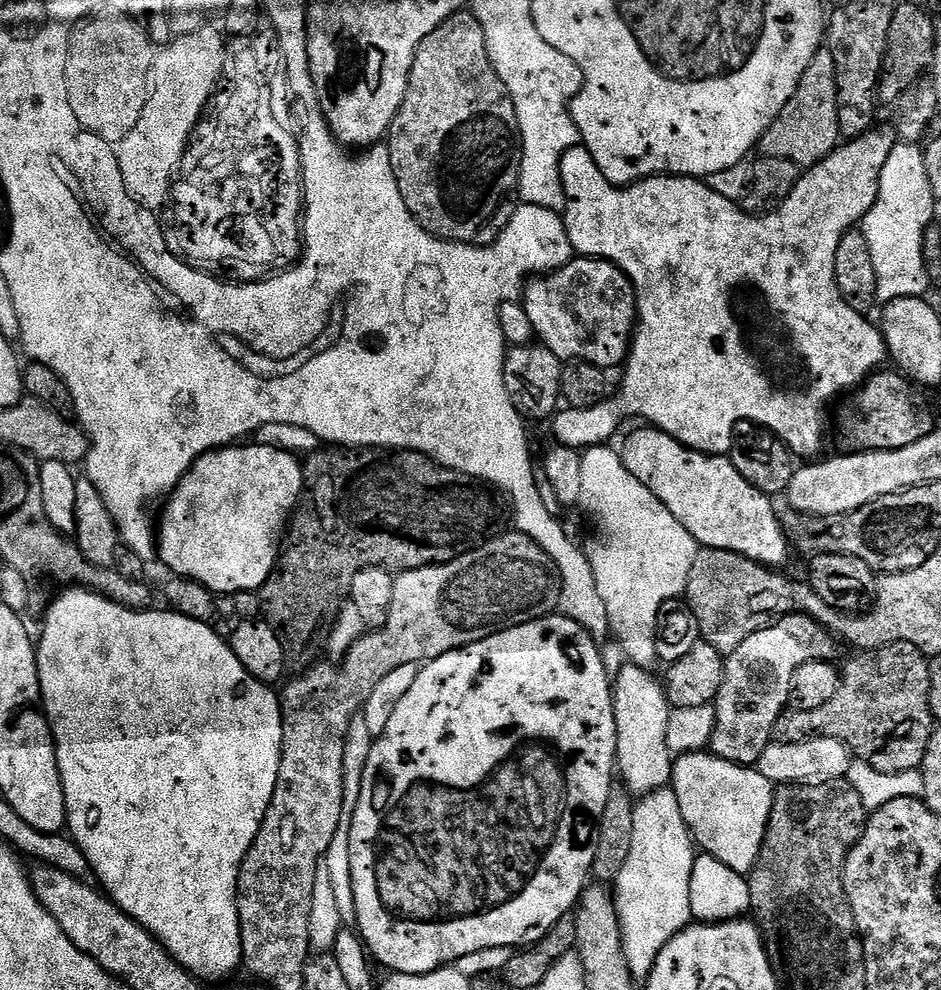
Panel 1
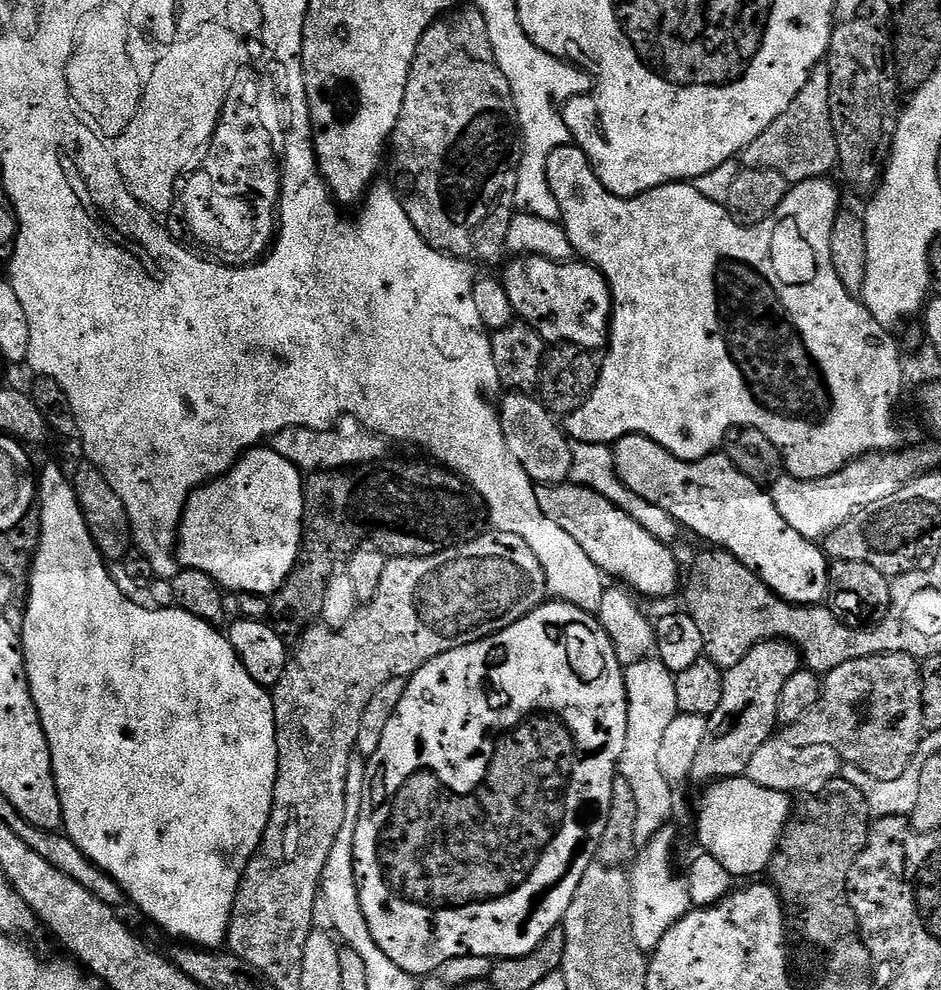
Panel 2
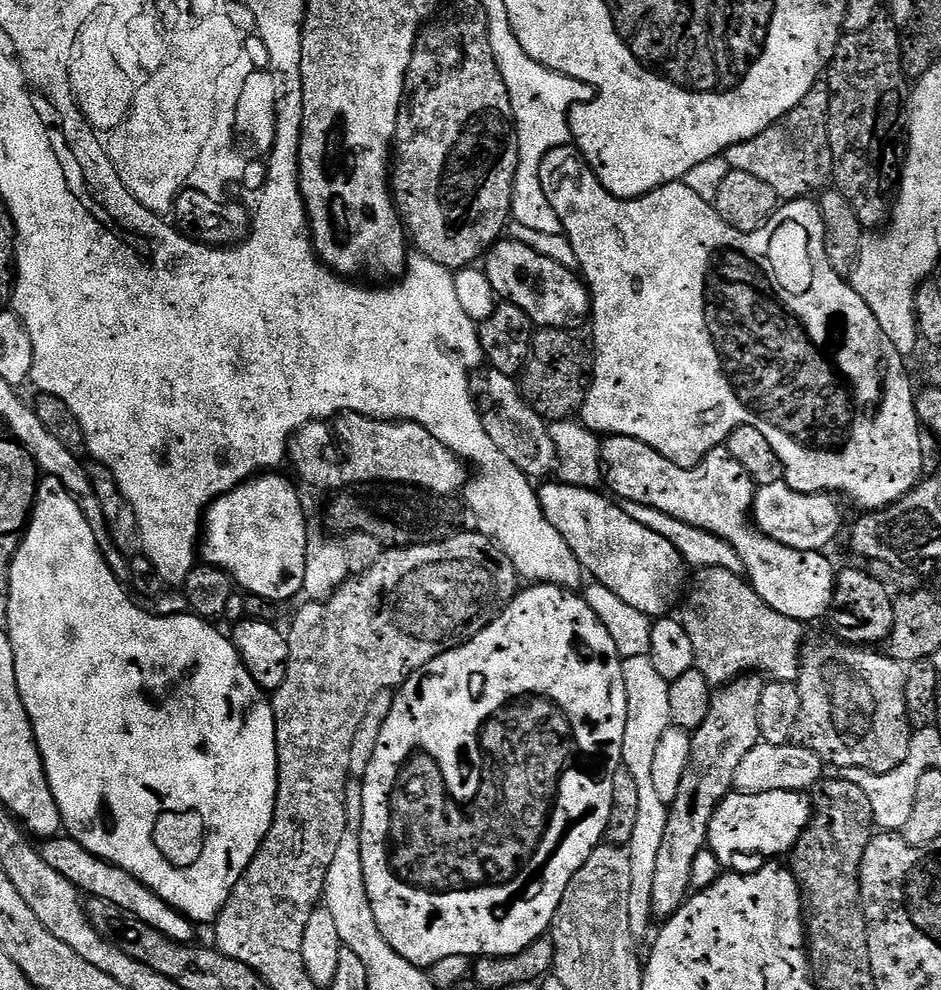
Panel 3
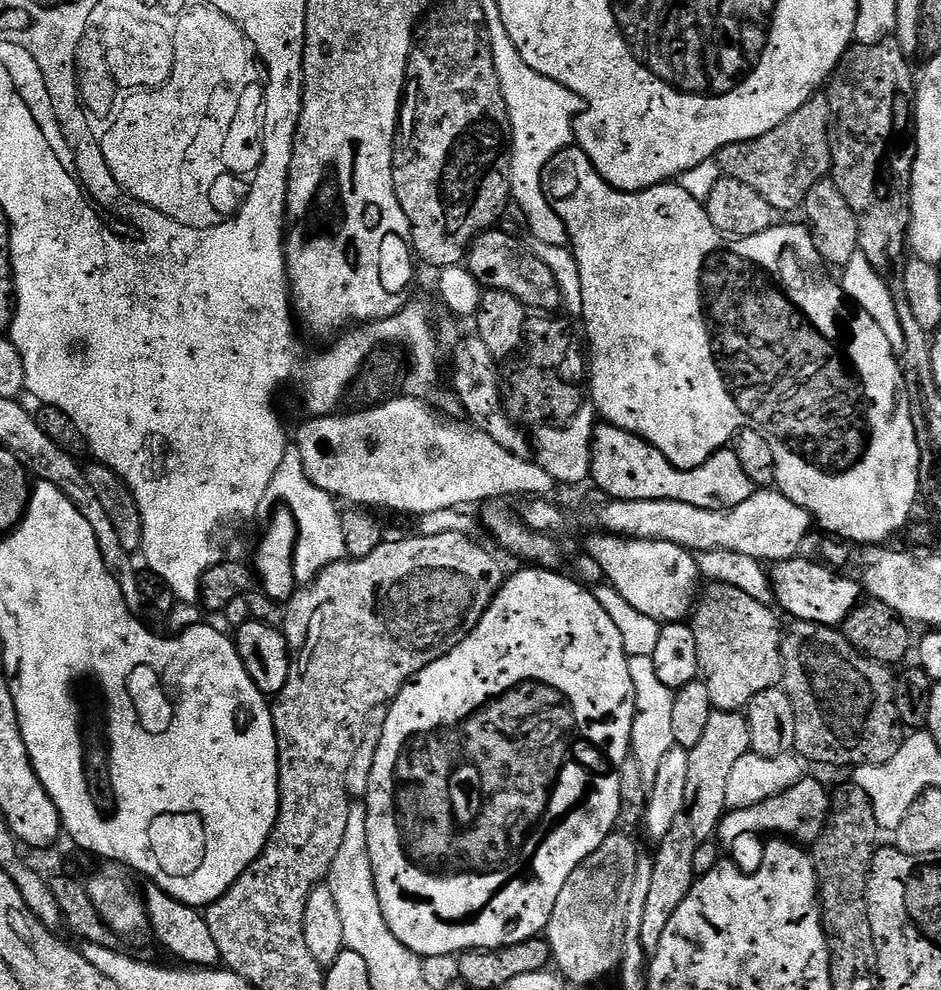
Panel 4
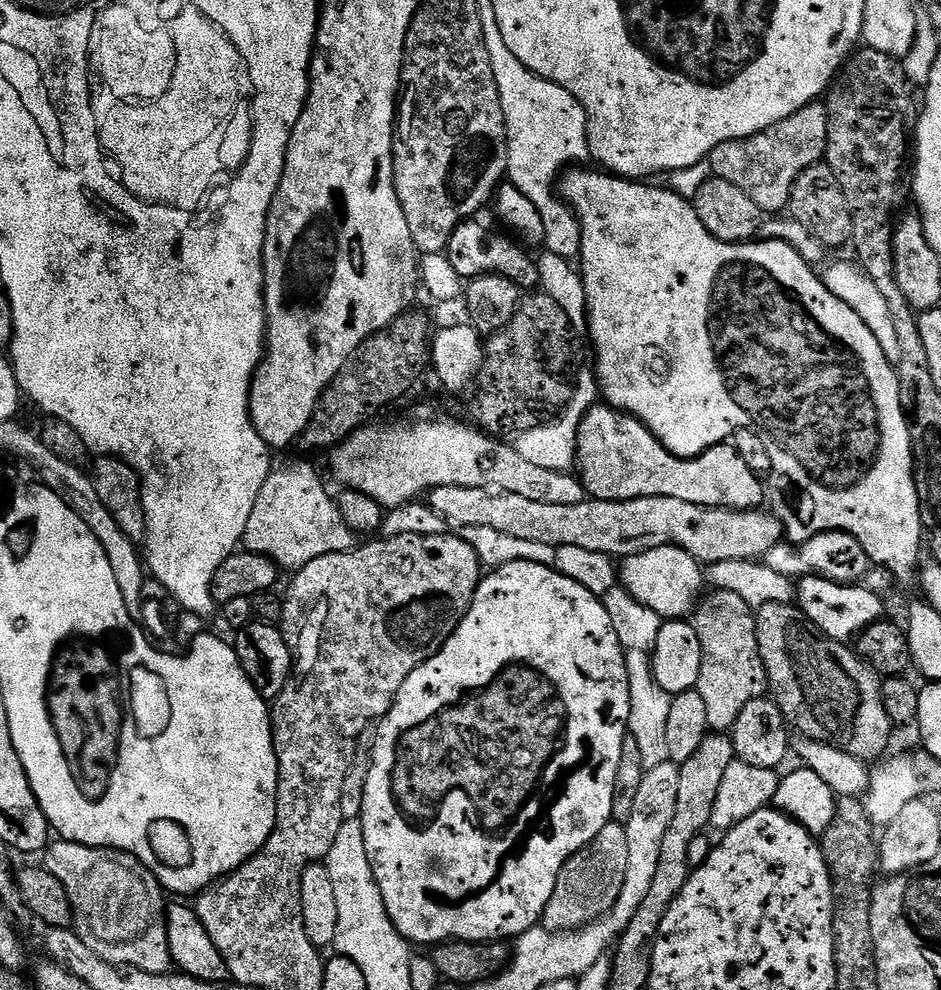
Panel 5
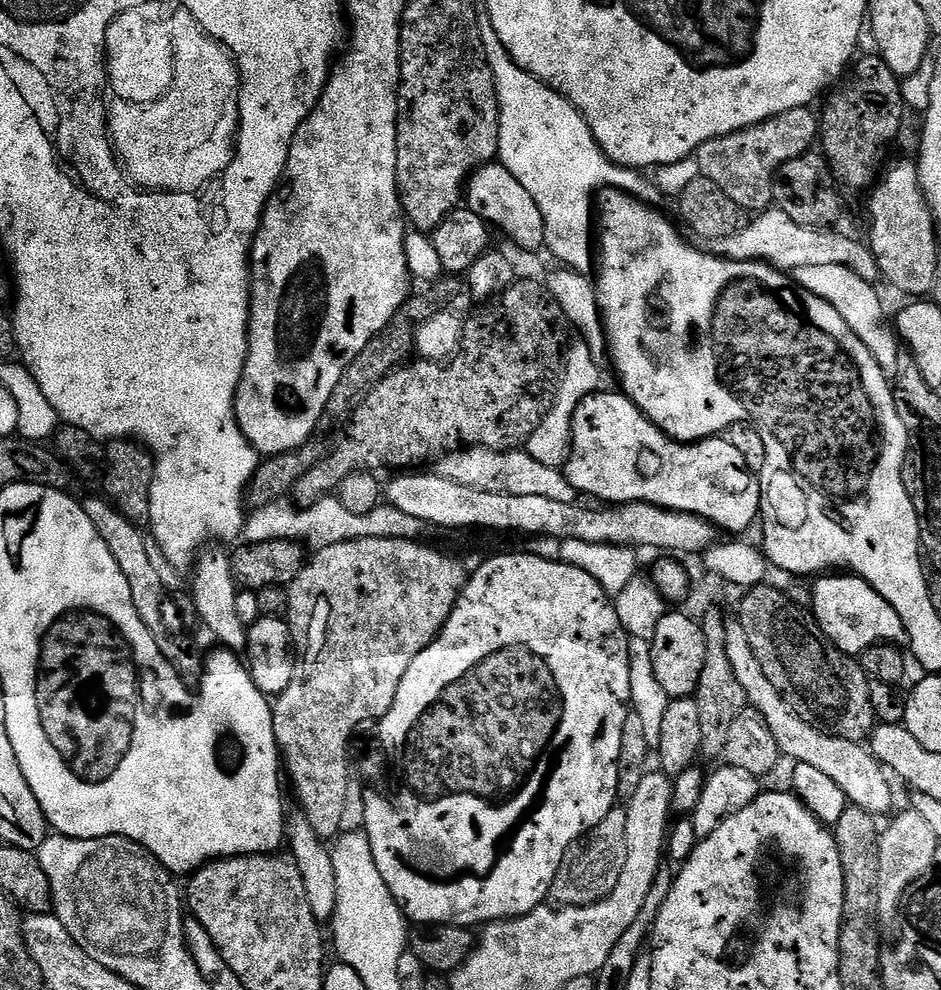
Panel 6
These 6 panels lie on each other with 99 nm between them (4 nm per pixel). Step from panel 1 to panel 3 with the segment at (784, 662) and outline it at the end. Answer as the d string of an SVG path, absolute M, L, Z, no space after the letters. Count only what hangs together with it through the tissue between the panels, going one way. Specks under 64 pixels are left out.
M756 674L742 676L730 684L723 685L712 697L710 714L706 714L706 722L702 722L702 726L691 733L690 762L686 766L686 774L682 774L682 786L678 786L678 798L674 798L674 802L668 809L666 832L659 849L658 862L655 863L652 915L657 921L667 920L688 901L693 891L691 875L694 858L706 848L710 818L714 818L718 806L727 798L729 792L733 791L742 758L746 758L746 754L750 754L750 750L754 750L754 746L761 743L760 707L764 685L765 681Z

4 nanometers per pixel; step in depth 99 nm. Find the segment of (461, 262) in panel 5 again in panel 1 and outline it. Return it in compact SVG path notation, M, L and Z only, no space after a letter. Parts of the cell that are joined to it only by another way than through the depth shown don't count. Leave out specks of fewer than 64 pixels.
M573 258L568 264L563 264L555 272L537 275L529 279L524 285L522 293L522 303L526 314L530 314L530 326L533 333L538 337L539 343L549 348L562 362L583 362L585 364L596 364L605 370L619 369L628 358L628 353L632 347L632 333L636 330L636 291L630 282L630 278L618 266L614 266L608 260L594 260L591 258Z

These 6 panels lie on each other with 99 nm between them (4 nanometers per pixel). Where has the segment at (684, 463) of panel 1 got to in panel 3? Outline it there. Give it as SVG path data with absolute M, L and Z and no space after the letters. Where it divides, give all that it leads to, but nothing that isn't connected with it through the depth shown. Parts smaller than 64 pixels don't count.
M609 436L600 445L600 462L604 466L604 480L612 487L613 497L621 496L632 504L653 508L661 517L672 516L690 527L700 528L701 531L709 532L728 542L742 558L748 583L760 595L762 602L770 606L770 610L778 610L778 614L786 614L786 618L805 622L820 620L823 616L825 619L829 615L832 595L836 593L837 569L832 568L831 562L824 557L823 551L794 550L770 538L756 527L751 514L752 504L756 500L757 485L753 484L750 474L746 474L746 470L742 470L742 466L734 462L727 447L715 448L702 463L695 464L692 468L679 468L674 462L658 454L658 450L646 446L646 442L638 442L638 438Z

